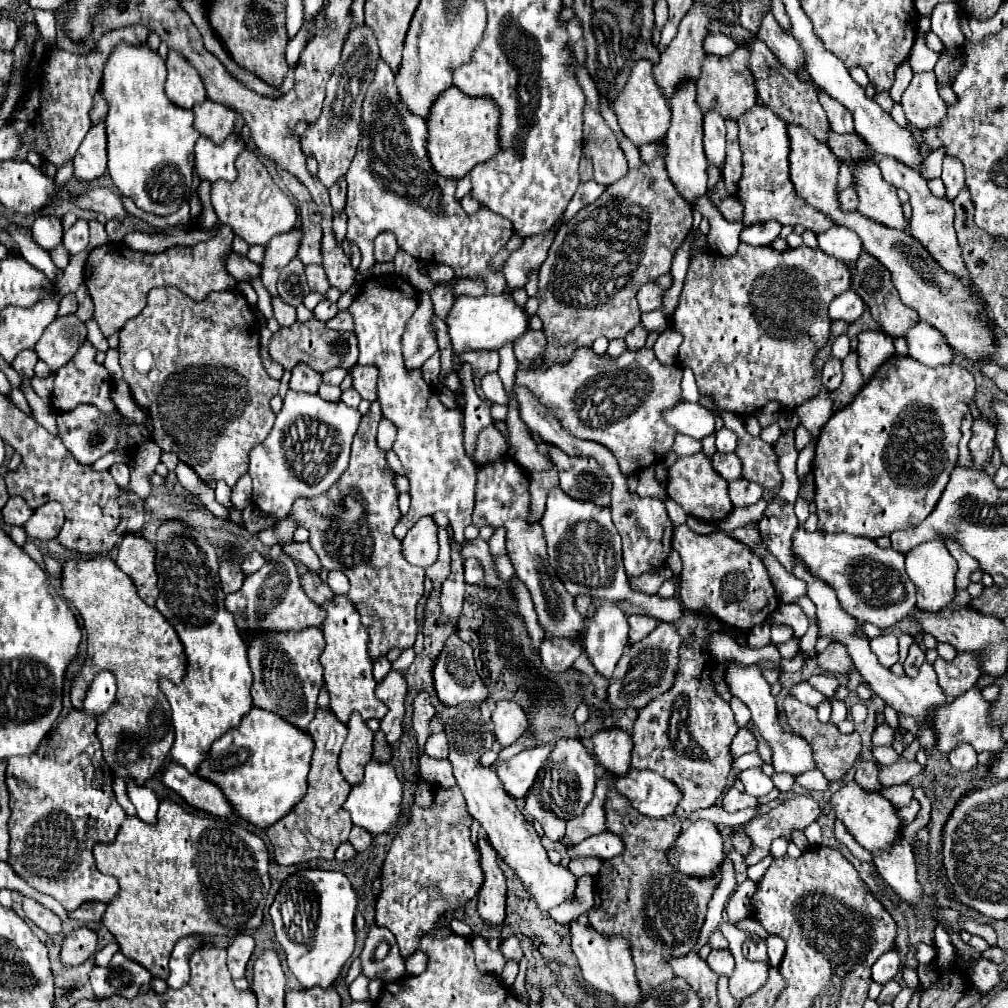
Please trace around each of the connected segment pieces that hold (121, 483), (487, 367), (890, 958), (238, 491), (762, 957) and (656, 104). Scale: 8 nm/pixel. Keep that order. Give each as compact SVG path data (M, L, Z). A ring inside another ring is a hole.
M126 463L112 465L112 467L110 467L110 475L112 475L114 481L118 483L118 487L122 487L124 491L128 491L126 487L130 485L130 467L128 467Z
M470 351L470 353L456 355L454 361L456 361L454 371L458 371L460 363L468 361L468 363L472 365L472 369L474 369L474 375L476 375L476 377L482 377L482 375L498 369L500 355L498 355L498 351Z
M892 949L888 953L884 953L874 965L872 965L872 979L876 983L888 983L892 981L900 971L904 969L904 961L902 955L898 953L898 949Z
M244 475L238 479L238 483L232 489L232 503L238 509L246 509L252 501L252 481L250 475Z
M749 936L743 943L742 953L748 961L764 961L764 963L770 965L766 941L764 939L760 939L758 943L755 943L751 936Z
M642 59L642 61L638 61L634 65L632 75L628 79L628 85L624 87L624 91L614 101L614 113L618 115L618 123L620 123L622 131L624 131L624 135L636 147L642 147L642 145L648 145L648 143L654 143L654 141L660 141L660 139L666 137L666 133L670 129L672 111L670 111L668 99L664 97L660 85L654 83L652 63L650 61Z

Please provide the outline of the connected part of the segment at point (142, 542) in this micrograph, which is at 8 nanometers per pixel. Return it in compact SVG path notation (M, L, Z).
M126 533L118 547L116 565L134 581L138 595L152 607L158 599L158 573L156 573L156 549L142 535Z

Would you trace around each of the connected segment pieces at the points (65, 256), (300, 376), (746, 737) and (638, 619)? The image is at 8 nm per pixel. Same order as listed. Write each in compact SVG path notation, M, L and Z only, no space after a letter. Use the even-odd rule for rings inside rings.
M60 243L58 247L54 247L52 251L50 251L50 255L52 255L52 261L56 263L56 267L58 269L66 269L66 265L68 265L68 261L70 261L70 253L66 253L66 247Z
M296 365L292 369L292 379L290 379L290 389L292 391L302 391L302 393L316 393L318 385L322 383L322 375L310 369L308 365Z
M742 727L742 729L736 733L734 741L732 741L732 753L734 753L734 757L740 757L740 755L744 755L744 753L752 753L752 751L756 751L756 749L758 749L758 741L756 741L754 733L752 733L750 729Z
M630 615L628 623L630 623L630 643L642 641L646 635L650 635L654 631L654 625L658 625L660 619L656 617L648 617L648 615Z

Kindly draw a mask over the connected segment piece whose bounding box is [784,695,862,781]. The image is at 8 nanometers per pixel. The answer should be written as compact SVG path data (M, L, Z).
M792 695L786 697L786 701L784 701L784 711L786 711L788 723L792 725L792 731L798 733L798 735L802 735L802 737L812 745L816 767L824 773L824 777L826 777L828 781L840 779L840 777L852 767L852 763L856 761L856 757L860 755L862 748L860 735L858 735L856 731L854 731L852 735L844 735L844 733L840 733L840 729L838 729L832 721L828 721L828 723L818 721L816 709L810 707L810 705L806 705L806 703L800 703L800 701L798 701L796 697L792 697Z

